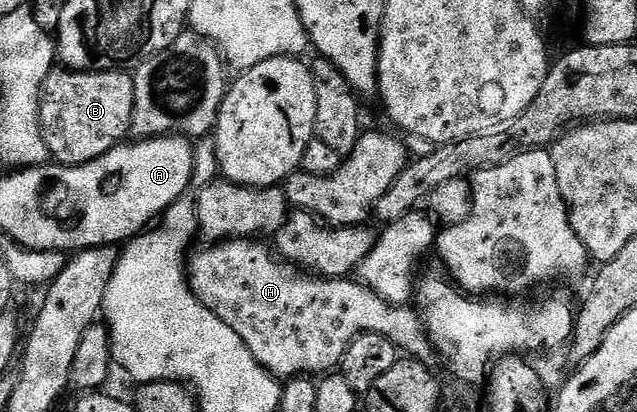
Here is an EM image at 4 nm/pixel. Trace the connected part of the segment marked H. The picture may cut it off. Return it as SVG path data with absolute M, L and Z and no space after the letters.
M229 238L222 242L205 245L205 250L200 250L196 255L194 255L195 253L191 255L190 261L186 266L186 273L188 285L191 286L194 296L206 308L210 308L210 312L214 312L214 316L218 316L218 320L230 324L230 328L234 328L234 332L238 332L238 336L242 336L246 348L250 348L250 352L258 360L258 364L265 366L275 378L278 380L291 380L301 376L320 376L325 372L335 371L344 358L348 345L360 334L385 334L405 355L421 360L431 359L430 356L434 346L428 337L428 330L424 327L424 319L420 317L415 309L392 305L386 299L383 299L382 296L372 291L370 287L364 285L363 282L353 280L351 277L322 278L311 272L305 272L300 267L293 266L291 262L281 260L274 253L273 247L269 243L267 246L264 242L267 241L257 240L256 238Z

